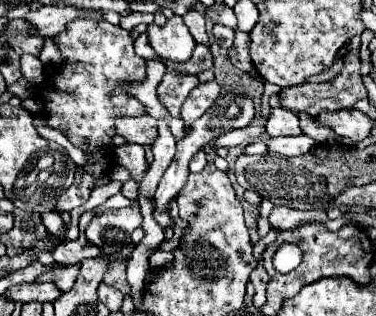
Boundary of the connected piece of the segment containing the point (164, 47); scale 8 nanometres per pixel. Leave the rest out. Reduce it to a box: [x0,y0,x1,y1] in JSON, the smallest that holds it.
[148,17,196,63]

